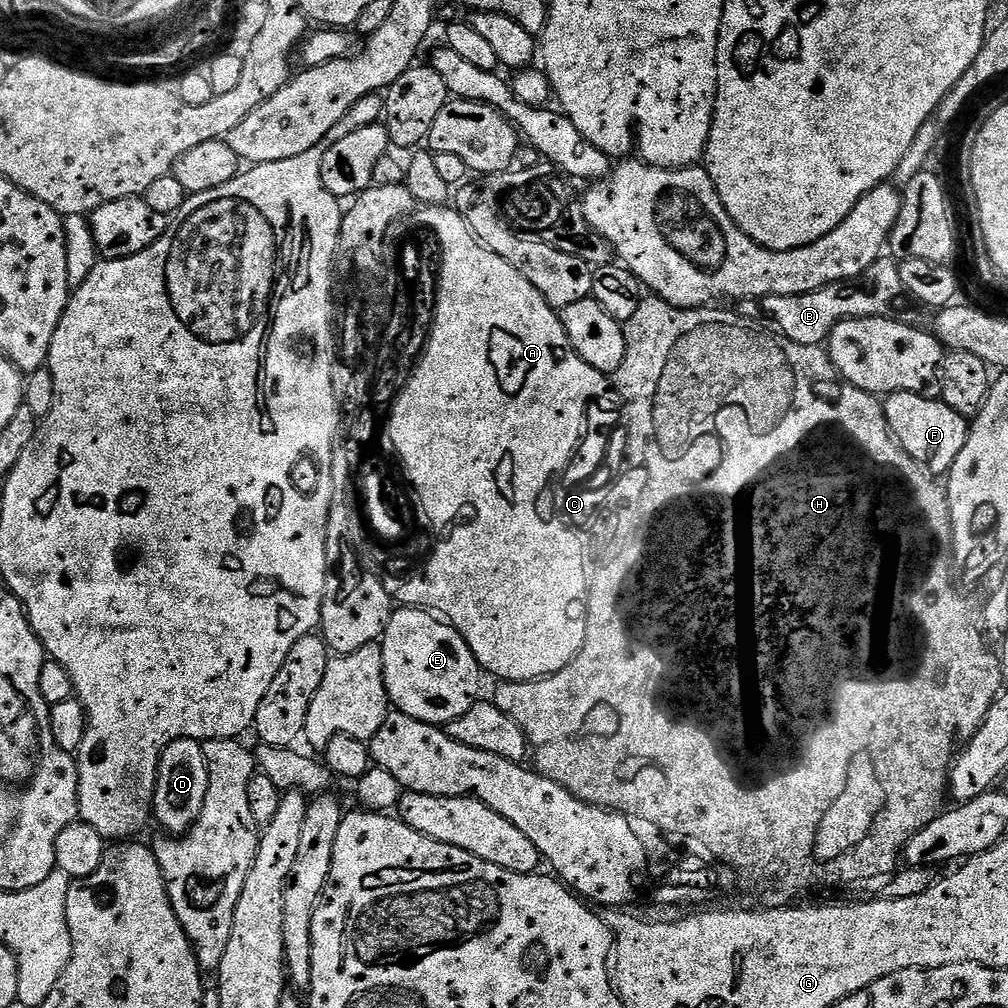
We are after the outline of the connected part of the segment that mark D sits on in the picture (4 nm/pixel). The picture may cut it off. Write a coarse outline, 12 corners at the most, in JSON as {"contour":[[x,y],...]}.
{"contour":[[198,740],[160,756],[154,820],[183,834],[202,812],[207,762]]}

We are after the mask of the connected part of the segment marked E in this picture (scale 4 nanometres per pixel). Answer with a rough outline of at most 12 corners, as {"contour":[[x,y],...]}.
{"contour":[[397,607],[380,649],[395,711],[446,726],[477,703],[459,630]]}

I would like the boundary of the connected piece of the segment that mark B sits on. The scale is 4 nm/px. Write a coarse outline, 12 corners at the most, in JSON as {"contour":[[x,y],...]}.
{"contour":[[900,265],[810,294],[739,301],[779,335],[820,346],[843,320],[888,316],[902,296]]}

